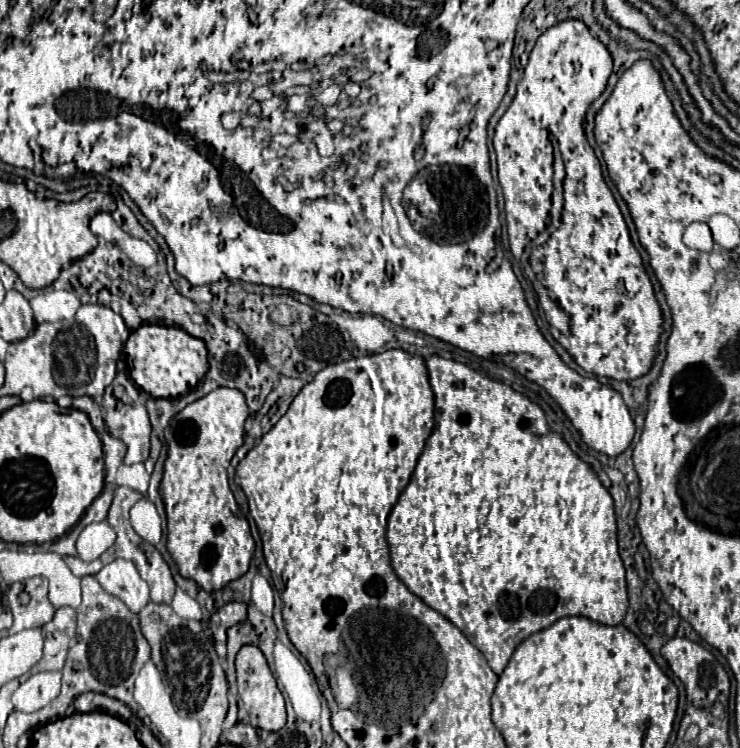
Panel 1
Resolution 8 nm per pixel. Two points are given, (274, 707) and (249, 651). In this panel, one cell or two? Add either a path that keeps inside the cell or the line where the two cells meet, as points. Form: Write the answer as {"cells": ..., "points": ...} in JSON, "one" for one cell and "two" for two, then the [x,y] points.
{"cells":"one","points":[[263,689]]}

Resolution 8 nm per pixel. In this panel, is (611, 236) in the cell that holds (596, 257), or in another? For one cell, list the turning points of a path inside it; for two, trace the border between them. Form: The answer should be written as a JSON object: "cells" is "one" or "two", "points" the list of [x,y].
{"cells":"one","points":[[599,243]]}

